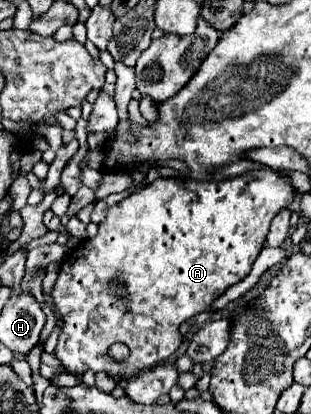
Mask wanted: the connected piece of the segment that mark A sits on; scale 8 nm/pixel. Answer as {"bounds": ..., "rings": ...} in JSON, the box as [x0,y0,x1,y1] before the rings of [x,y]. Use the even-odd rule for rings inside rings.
{"bounds":[51,167,295,379],"rings":[[[265,167],[265,169],[247,171],[247,173],[239,175],[239,177],[231,177],[231,179],[225,179],[225,181],[197,181],[197,179],[191,179],[191,177],[185,177],[185,179],[179,179],[179,177],[157,179],[157,181],[137,189],[135,193],[131,193],[131,197],[123,199],[119,205],[109,207],[105,221],[99,225],[97,237],[95,239],[85,239],[83,243],[79,243],[79,247],[75,247],[71,251],[71,255],[63,261],[59,277],[57,277],[57,281],[53,285],[53,291],[51,291],[51,297],[53,297],[55,305],[57,305],[57,311],[63,317],[63,329],[61,329],[61,335],[59,335],[59,343],[55,347],[55,355],[61,359],[63,367],[67,371],[71,371],[71,373],[77,373],[77,375],[83,375],[87,369],[93,369],[95,373],[105,371],[109,377],[127,379],[127,377],[133,377],[135,373],[139,373],[143,369],[151,369],[153,365],[159,365],[159,363],[167,361],[179,349],[179,345],[183,341],[183,339],[179,339],[181,323],[185,323],[187,319],[191,319],[197,313],[209,311],[209,305],[213,303],[213,299],[217,299],[231,285],[239,283],[241,279],[245,279],[249,275],[253,261],[257,259],[261,247],[265,245],[267,229],[269,229],[273,217],[281,209],[287,209],[291,205],[293,195],[295,195],[295,189],[293,189],[291,181],[287,179],[287,175],[283,171],[271,171],[271,169]],[[119,341],[125,343],[129,347],[129,351],[131,351],[131,355],[121,363],[117,363],[115,359],[109,359],[109,347],[113,343],[119,343]]]}

